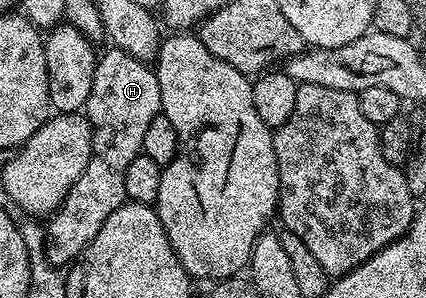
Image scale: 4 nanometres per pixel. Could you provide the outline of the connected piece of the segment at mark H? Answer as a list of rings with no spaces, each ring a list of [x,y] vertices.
[[[115,46],[108,50],[100,52],[95,65],[95,81],[91,81],[91,97],[87,97],[83,108],[85,118],[93,127],[93,156],[87,161],[87,169],[79,173],[79,181],[71,185],[59,209],[47,219],[48,246],[44,252],[49,263],[57,269],[80,260],[91,241],[95,241],[95,233],[103,229],[103,221],[127,202],[123,185],[127,165],[142,154],[147,125],[161,114],[156,70]]]

